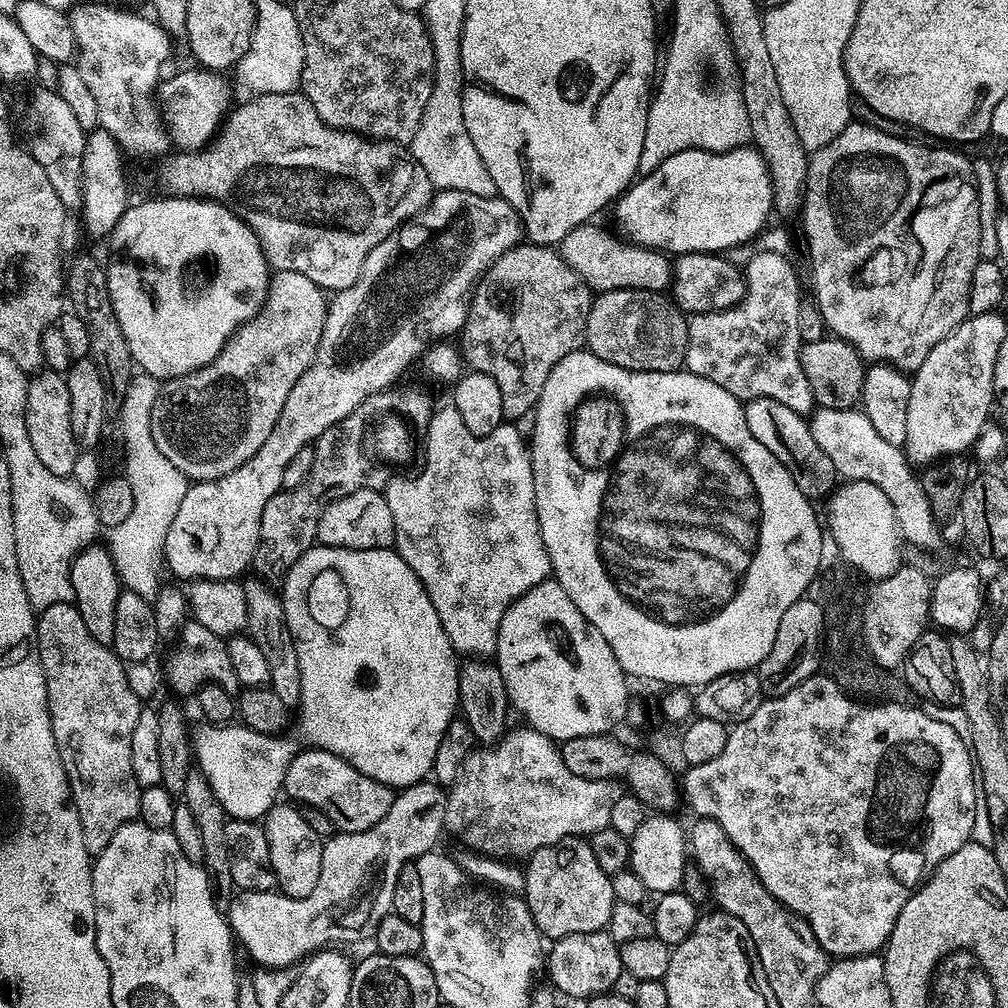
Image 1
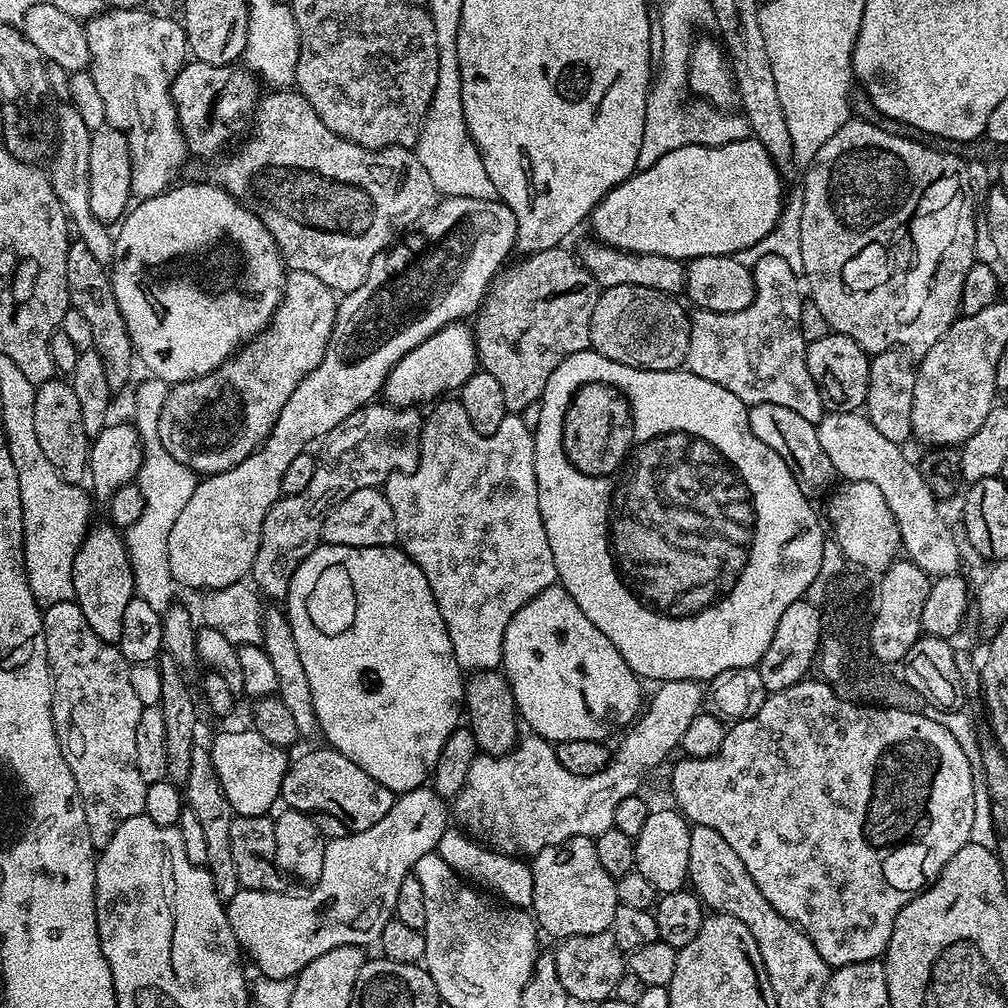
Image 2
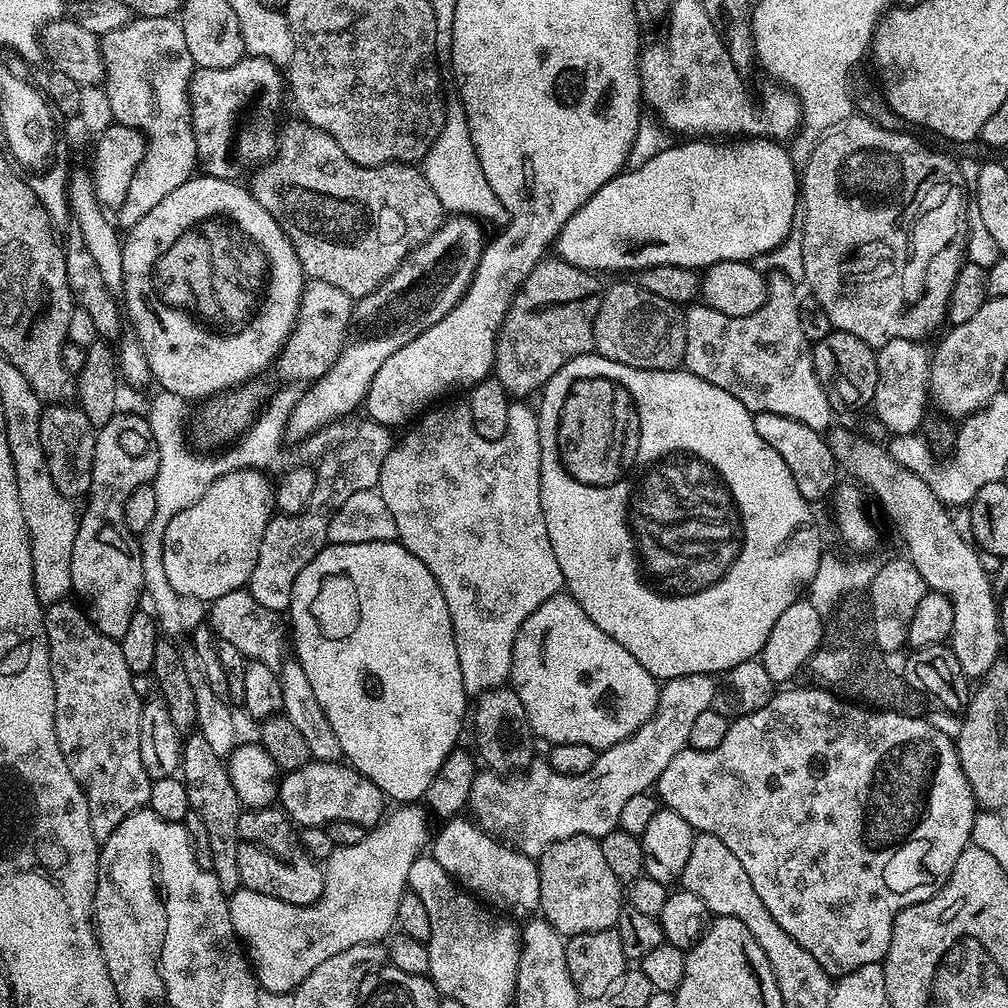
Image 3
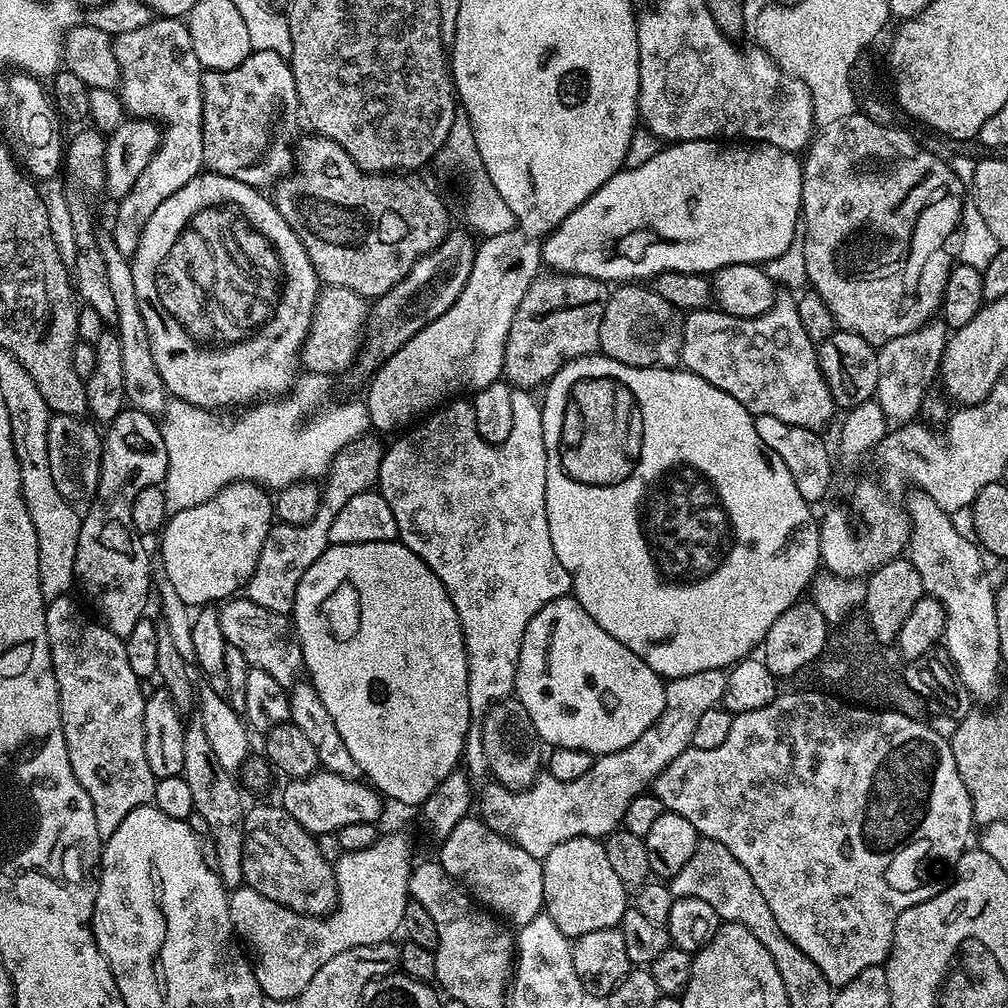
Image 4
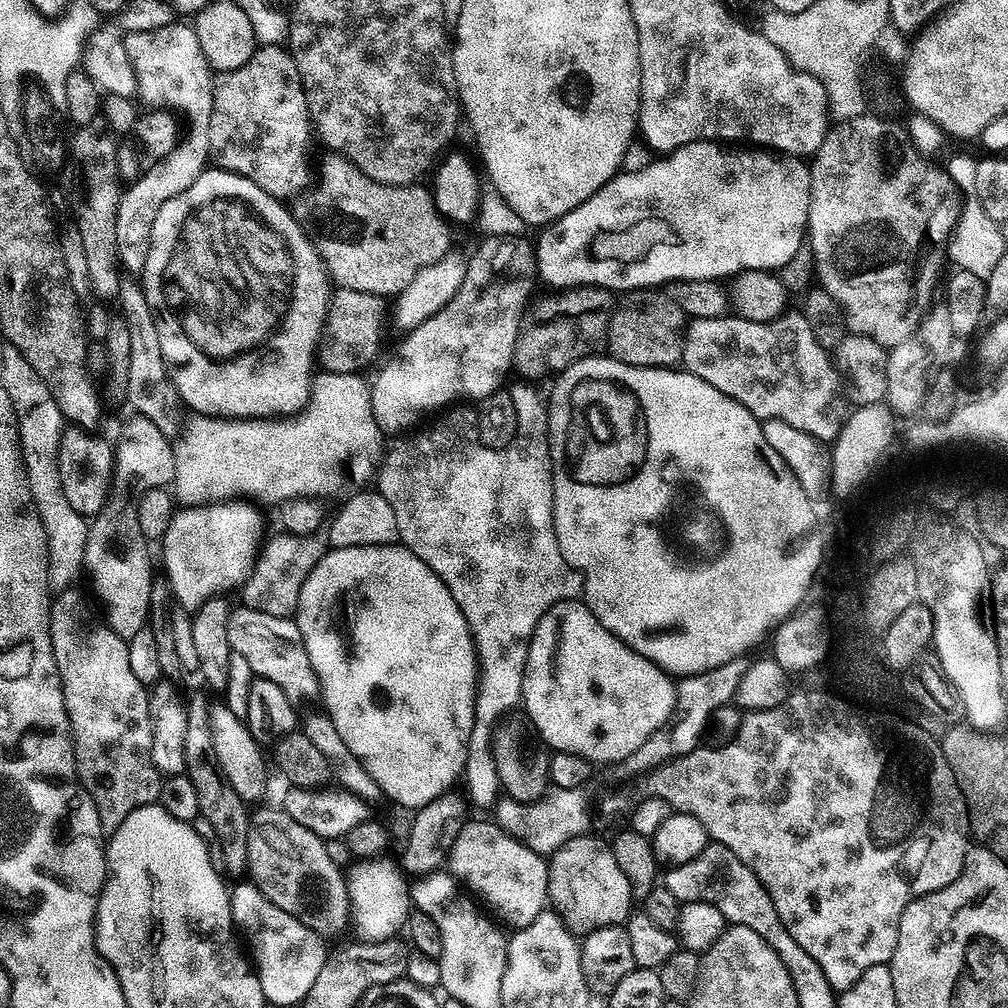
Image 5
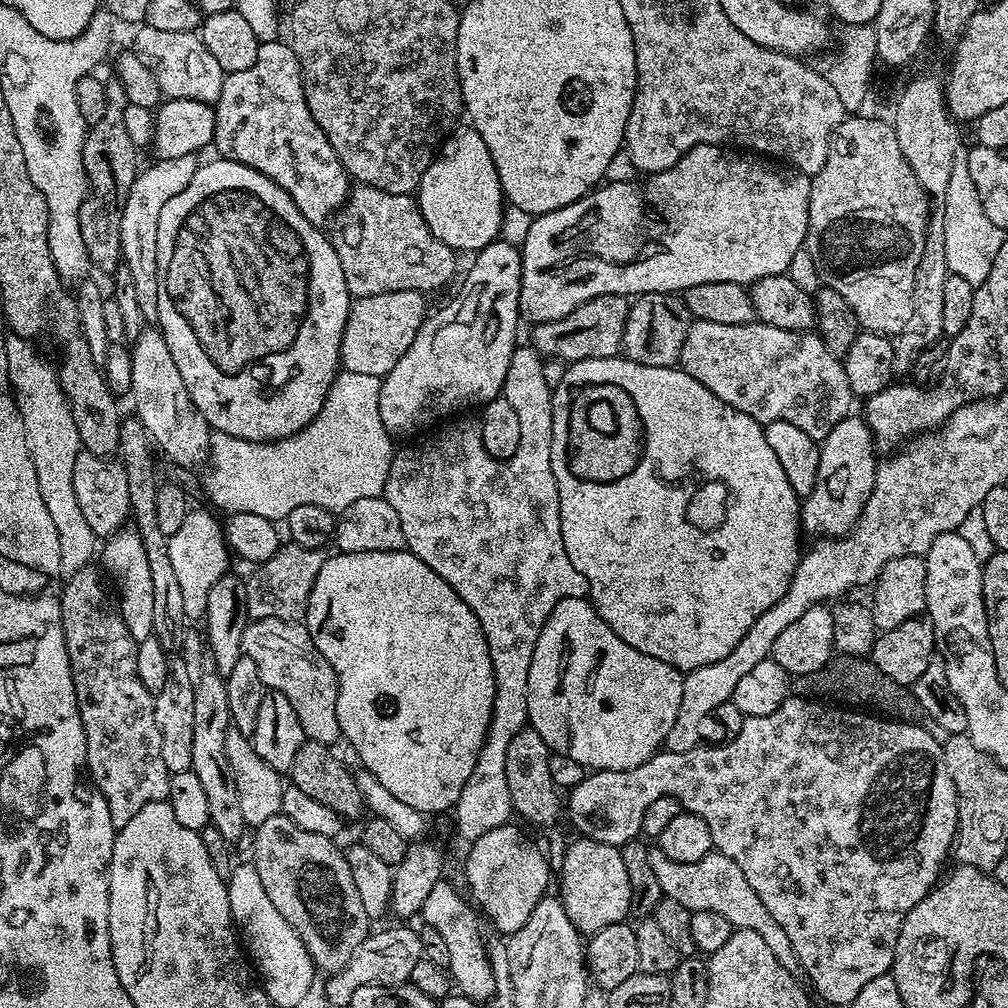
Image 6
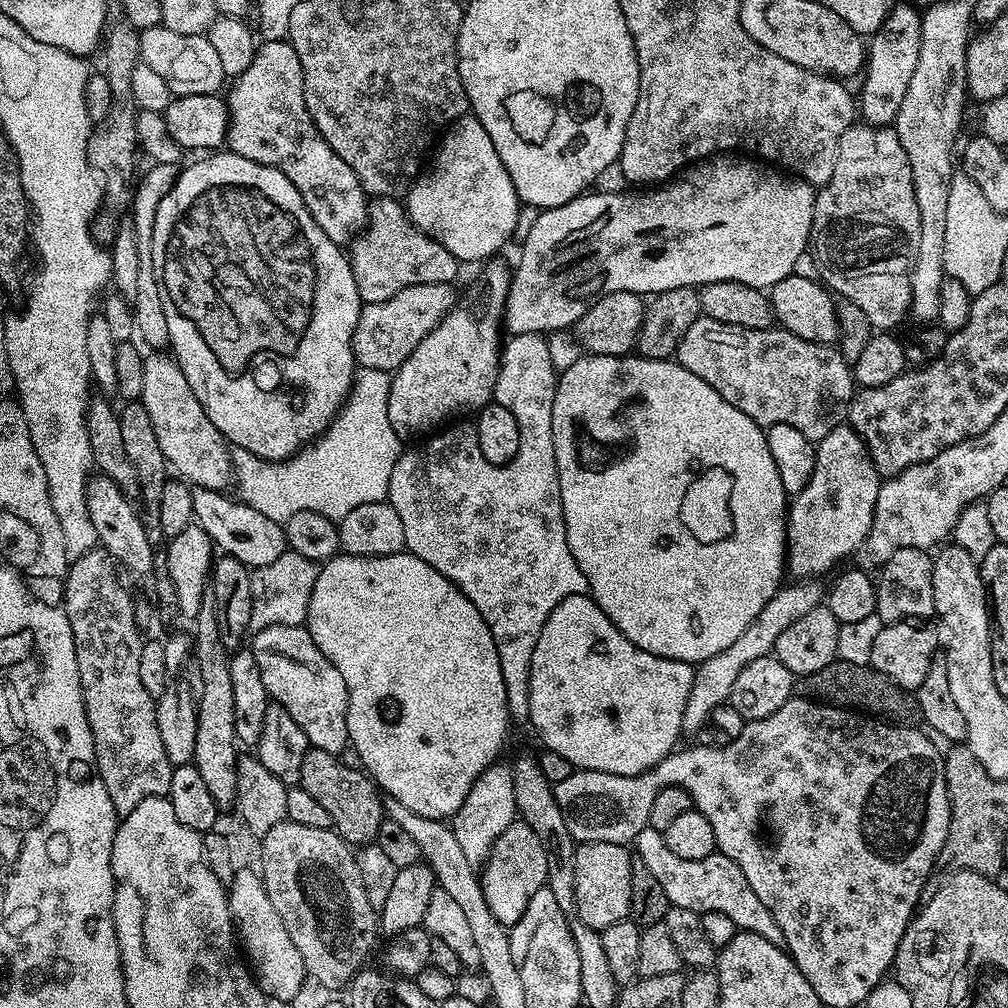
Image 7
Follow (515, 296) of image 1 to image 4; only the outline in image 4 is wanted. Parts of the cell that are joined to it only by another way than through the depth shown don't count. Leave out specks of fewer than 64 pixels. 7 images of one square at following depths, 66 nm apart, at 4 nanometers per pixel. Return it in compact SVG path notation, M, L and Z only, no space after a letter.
M547 275L533 279L514 314L514 322L510 322L502 376L516 390L539 389L564 364L600 352L600 327L609 285L589 276Z

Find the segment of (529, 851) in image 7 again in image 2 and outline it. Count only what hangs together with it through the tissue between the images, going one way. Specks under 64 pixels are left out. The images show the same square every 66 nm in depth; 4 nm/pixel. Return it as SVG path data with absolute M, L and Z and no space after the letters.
M456 826L449 827L448 831L442 834L438 851L442 862L446 862L446 866L454 869L465 881L489 893L497 892L492 894L513 908L531 909L534 878L531 867L523 859L495 852L492 848L473 840L467 832Z

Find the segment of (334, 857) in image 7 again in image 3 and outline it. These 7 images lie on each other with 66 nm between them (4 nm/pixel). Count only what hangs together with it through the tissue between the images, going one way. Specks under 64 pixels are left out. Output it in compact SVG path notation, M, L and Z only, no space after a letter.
M279 807L241 811L238 838L238 874L243 887L287 904L315 904L319 900L324 892L324 869L294 839L294 825Z

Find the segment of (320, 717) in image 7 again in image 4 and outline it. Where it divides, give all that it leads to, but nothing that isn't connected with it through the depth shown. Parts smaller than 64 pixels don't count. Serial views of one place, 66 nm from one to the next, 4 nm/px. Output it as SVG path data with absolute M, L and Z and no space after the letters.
M229 598L219 605L218 611L224 641L230 648L242 650L251 667L266 670L270 678L285 686L291 685L299 677L296 675L301 675L304 659L287 615L266 610L266 606L258 606L247 598Z

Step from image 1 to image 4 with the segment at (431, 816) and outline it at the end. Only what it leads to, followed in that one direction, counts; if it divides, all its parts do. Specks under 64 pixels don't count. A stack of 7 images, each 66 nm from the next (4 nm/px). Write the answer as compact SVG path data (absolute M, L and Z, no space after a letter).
M400 832L381 835L366 850L344 852L334 864L336 904L330 916L332 920L295 912L247 886L235 889L228 897L232 926L254 957L258 986L265 997L296 1000L306 990L306 982L324 965L324 956L334 958L332 952L342 954L342 950L354 946L391 941L392 935L401 931L402 914L410 899L408 859L411 856L412 844Z

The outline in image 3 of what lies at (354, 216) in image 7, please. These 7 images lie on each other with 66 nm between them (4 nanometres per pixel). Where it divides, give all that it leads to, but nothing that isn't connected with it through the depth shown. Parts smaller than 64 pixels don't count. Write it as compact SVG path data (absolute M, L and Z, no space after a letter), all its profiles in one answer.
M245 55L234 66L196 68L188 81L188 106L199 167L214 178L239 181L244 171L271 157L278 144L276 107L283 96L285 77L266 58Z

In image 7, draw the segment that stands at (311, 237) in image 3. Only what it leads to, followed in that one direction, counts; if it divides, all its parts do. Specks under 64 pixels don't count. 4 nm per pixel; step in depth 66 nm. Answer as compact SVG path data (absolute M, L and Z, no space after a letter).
M380 198L368 209L368 223L363 232L350 245L350 263L354 282L358 286L358 294L364 304L386 302L398 294L398 290L406 290L406 286L419 284L452 284L455 276L462 268L461 261L456 259L446 246L442 246L435 238L421 232L408 218L405 205L396 198Z

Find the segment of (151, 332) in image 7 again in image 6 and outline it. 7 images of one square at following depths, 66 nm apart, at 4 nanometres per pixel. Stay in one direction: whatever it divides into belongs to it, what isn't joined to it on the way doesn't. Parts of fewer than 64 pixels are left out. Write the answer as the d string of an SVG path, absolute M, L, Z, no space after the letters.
M195 155L155 163L145 172L143 169L133 182L124 203L124 217L120 226L122 264L130 270L138 296L138 310L148 322L155 322L158 318L158 218L162 214L162 206L166 206L174 194L182 194L182 190L190 186L190 178L194 178L198 167Z

